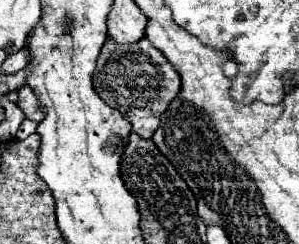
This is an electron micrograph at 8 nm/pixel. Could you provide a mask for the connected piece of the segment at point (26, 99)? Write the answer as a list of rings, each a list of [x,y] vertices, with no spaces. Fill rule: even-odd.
[[[24,85],[24,87],[18,91],[18,95],[20,95],[20,99],[18,99],[18,107],[24,111],[24,115],[26,115],[28,119],[40,121],[40,117],[44,117],[44,113],[38,109],[38,99],[36,99],[34,91],[32,91],[30,87]]]

